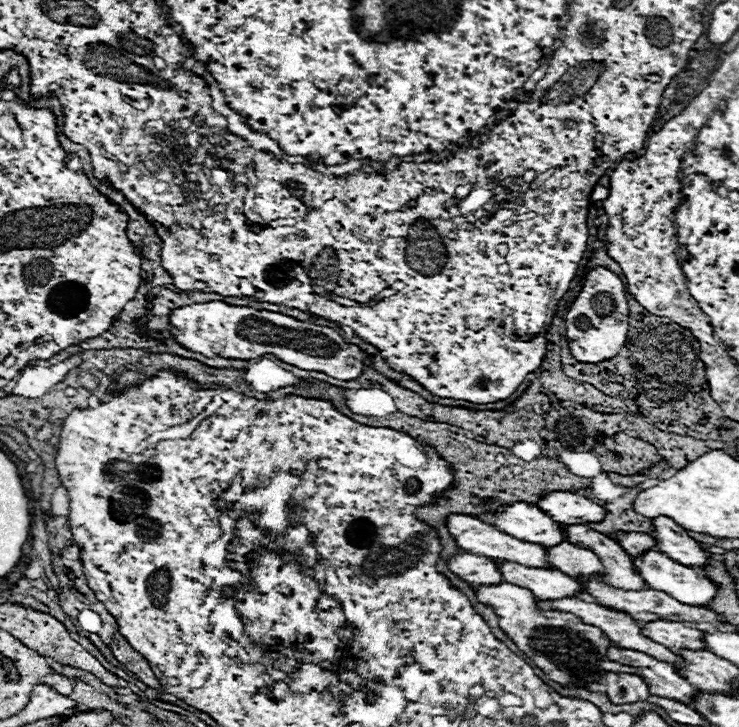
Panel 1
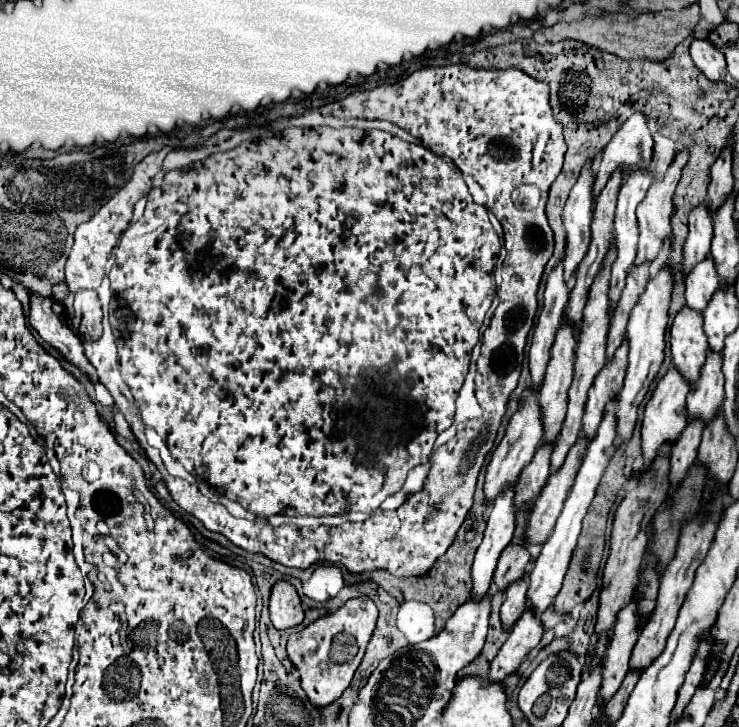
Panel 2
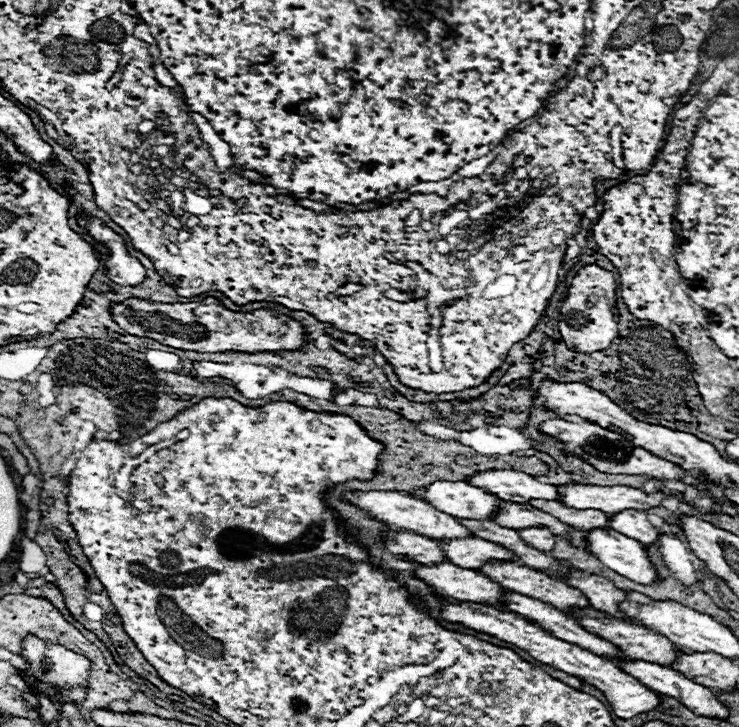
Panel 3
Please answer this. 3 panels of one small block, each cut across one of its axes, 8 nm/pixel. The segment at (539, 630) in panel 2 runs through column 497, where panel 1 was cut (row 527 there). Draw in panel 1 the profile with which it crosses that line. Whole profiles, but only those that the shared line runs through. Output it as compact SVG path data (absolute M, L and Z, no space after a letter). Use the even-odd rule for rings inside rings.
M654 518L654 538L658 550L664 552L668 558L682 562L682 566L690 568L704 568L708 566L710 556L700 548L700 544L688 536L688 532L672 522L670 518Z

